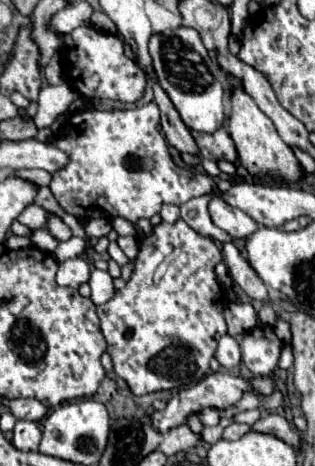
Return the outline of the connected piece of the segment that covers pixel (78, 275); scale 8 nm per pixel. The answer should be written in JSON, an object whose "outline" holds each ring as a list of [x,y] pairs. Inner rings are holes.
{"outline":[[[80,257],[68,259],[68,261],[60,263],[60,267],[58,267],[58,275],[56,275],[56,283],[58,285],[64,285],[64,287],[80,287],[88,279],[90,279],[90,267]]]}

